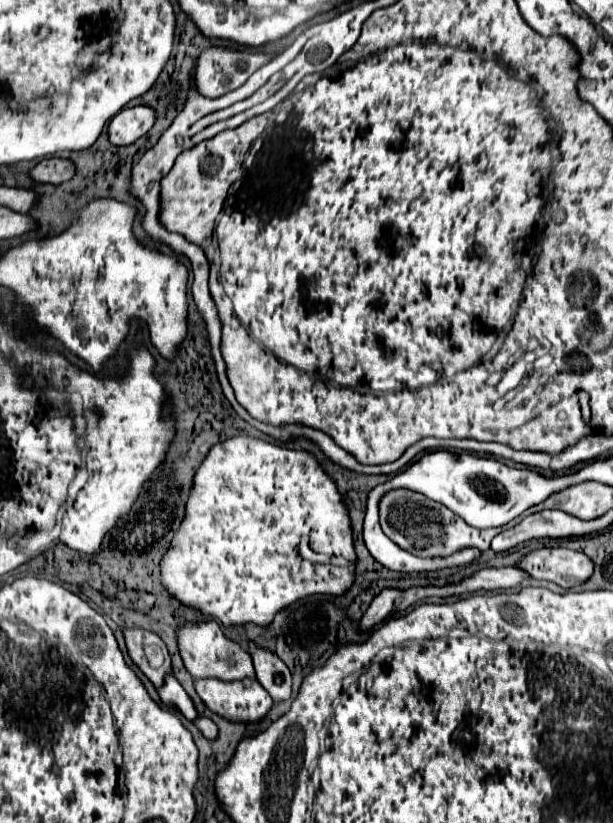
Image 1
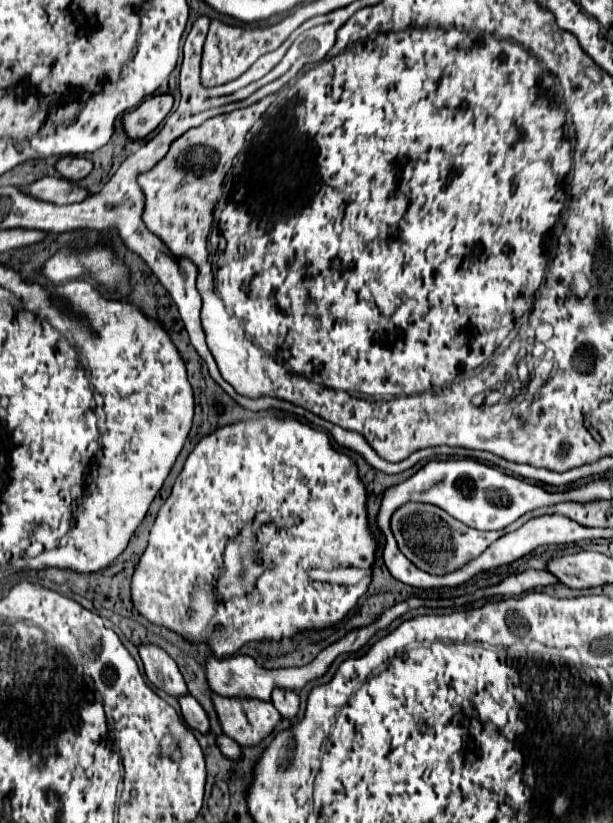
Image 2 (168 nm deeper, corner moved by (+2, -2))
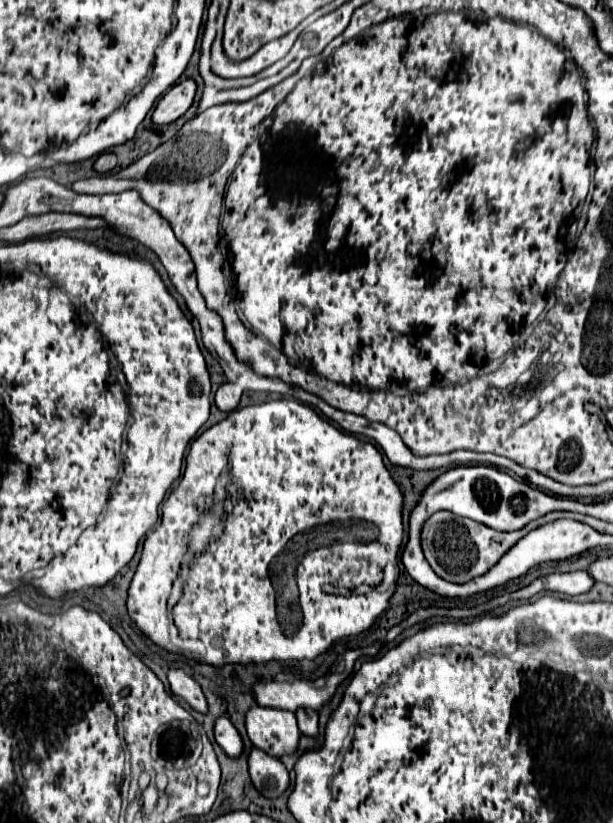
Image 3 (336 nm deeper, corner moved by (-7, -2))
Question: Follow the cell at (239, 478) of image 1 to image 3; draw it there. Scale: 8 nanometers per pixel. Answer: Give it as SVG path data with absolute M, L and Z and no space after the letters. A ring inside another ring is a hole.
M280 398L230 412L226 420L208 428L192 442L188 456L190 462L186 458L186 470L178 488L174 488L162 504L162 518L144 542L142 558L128 590L128 614L152 642L168 648L168 614L162 600L168 600L170 588L180 576L190 542L188 534L200 520L200 510L212 506L214 486L228 464L232 468L232 480L238 480L238 490L256 498L256 520L270 522L270 554L266 554L266 548L258 550L264 554L256 554L262 566L254 564L254 574L240 574L240 556L236 552L230 560L228 552L220 558L222 550L208 550L208 554L202 554L190 570L190 582L184 586L180 602L174 606L174 624L180 636L204 642L204 662L222 666L226 662L312 660L328 650L336 638L354 636L375 625L378 617L388 609L396 588L396 556L402 540L402 494L390 478L382 454L370 442L340 432L298 400Z

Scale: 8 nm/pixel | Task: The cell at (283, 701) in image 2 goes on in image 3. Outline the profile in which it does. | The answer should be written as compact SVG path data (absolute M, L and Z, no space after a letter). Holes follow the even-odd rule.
M298 708L296 720L298 720L298 728L302 734L306 736L316 736L318 734L318 712L310 710L310 708Z

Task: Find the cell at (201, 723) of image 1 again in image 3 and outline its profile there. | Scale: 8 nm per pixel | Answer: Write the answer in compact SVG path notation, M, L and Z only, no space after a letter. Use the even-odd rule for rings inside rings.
M252 748L248 754L248 768L254 786L262 796L278 798L288 788L288 772L278 758Z

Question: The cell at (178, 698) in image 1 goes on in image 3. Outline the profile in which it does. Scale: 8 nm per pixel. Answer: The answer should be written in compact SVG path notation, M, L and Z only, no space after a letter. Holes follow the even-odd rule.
M224 716L216 718L214 722L214 736L216 736L216 742L218 746L232 758L240 756L242 754L242 738L240 734L236 732L236 728L232 726L232 722Z

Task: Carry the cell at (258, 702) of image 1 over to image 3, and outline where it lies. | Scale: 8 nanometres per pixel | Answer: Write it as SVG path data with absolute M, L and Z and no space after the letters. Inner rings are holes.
M254 706L246 712L244 726L250 742L270 756L284 756L296 750L300 730L294 712Z

